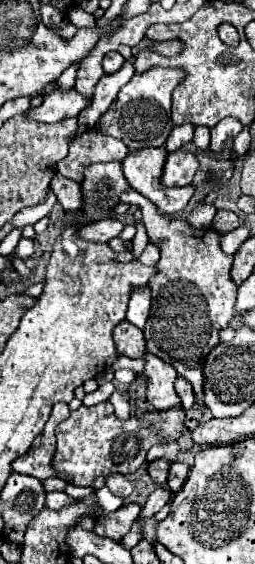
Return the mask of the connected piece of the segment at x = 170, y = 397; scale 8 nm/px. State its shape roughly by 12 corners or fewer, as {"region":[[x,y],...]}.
{"region":[[148,354],[148,402],[156,410],[182,408],[178,372]]}

